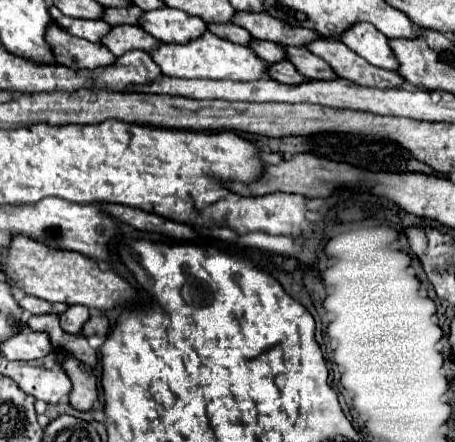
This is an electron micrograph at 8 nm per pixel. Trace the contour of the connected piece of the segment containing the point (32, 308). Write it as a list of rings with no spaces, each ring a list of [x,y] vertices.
[[[25,296],[23,300],[19,300],[19,306],[29,314],[59,314],[61,310],[67,308],[67,304],[51,304],[47,300],[31,298],[31,296]]]

